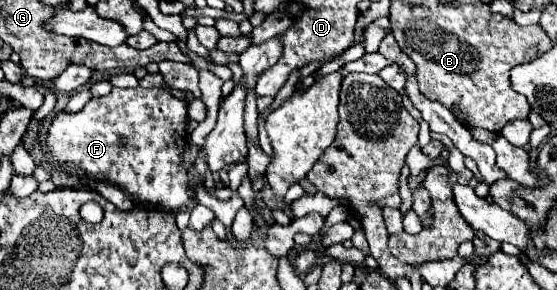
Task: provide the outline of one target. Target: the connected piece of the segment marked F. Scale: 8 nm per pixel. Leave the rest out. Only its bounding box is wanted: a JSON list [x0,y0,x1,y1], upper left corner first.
[45,87,193,213]

